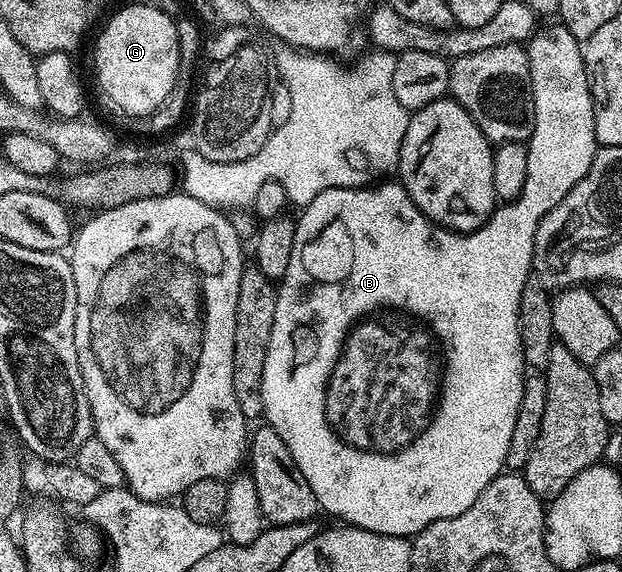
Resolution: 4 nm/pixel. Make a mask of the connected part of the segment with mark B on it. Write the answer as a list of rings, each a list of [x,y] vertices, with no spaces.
[[[555,22],[552,28],[540,27],[535,35],[526,41],[525,47],[529,70],[531,71],[531,97],[535,107],[535,125],[531,131],[531,139],[526,141],[527,153],[529,154],[529,174],[525,174],[525,186],[522,194],[516,200],[500,203],[492,212],[490,218],[477,230],[454,232],[452,228],[443,228],[440,224],[434,224],[416,206],[411,195],[404,190],[402,183],[399,182],[394,182],[395,184],[379,182],[374,186],[362,188],[330,188],[321,194],[317,194],[317,198],[313,198],[313,202],[306,204],[300,211],[303,213],[297,216],[295,237],[293,238],[293,258],[289,258],[289,270],[285,270],[282,280],[278,281],[275,293],[277,314],[273,314],[273,334],[269,338],[269,354],[265,354],[265,370],[263,371],[263,416],[270,428],[277,430],[277,434],[281,434],[281,442],[285,442],[285,446],[289,446],[289,454],[293,454],[293,462],[297,462],[297,470],[301,470],[301,474],[305,474],[305,482],[309,482],[320,509],[324,513],[327,511],[331,516],[340,516],[343,519],[340,521],[344,525],[364,528],[370,532],[385,534],[386,536],[414,538],[419,535],[421,530],[425,530],[441,518],[457,518],[457,514],[465,514],[465,510],[469,510],[469,506],[473,506],[473,502],[477,502],[477,498],[481,498],[481,490],[485,490],[485,486],[489,486],[489,482],[493,482],[504,471],[509,454],[509,438],[513,438],[513,422],[517,422],[517,410],[521,406],[521,394],[523,393],[525,365],[523,351],[521,350],[521,334],[519,333],[519,303],[521,302],[521,290],[525,290],[525,282],[533,274],[531,263],[533,262],[533,246],[535,245],[537,226],[541,222],[541,218],[545,218],[545,214],[549,214],[549,210],[553,210],[553,206],[557,206],[557,202],[561,202],[561,198],[565,198],[565,194],[569,194],[569,190],[573,190],[573,186],[577,186],[577,182],[581,182],[581,178],[585,178],[597,151],[593,98],[585,74],[581,41],[573,38],[573,34],[569,34],[569,30],[563,27],[562,23]]]

